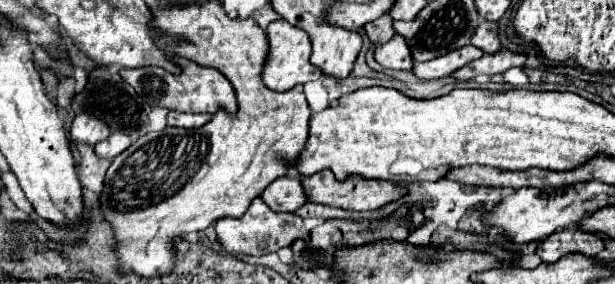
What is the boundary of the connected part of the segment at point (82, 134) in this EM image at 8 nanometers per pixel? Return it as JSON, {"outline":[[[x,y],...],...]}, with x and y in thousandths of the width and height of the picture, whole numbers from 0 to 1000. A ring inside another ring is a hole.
{"outline":[[[128,398],[115,440],[115,482],[125,496],[145,504],[145,511],[158,511],[161,496],[174,489],[177,468],[180,461],[174,454],[174,433],[161,426],[158,412],[148,412],[141,398]]]}

